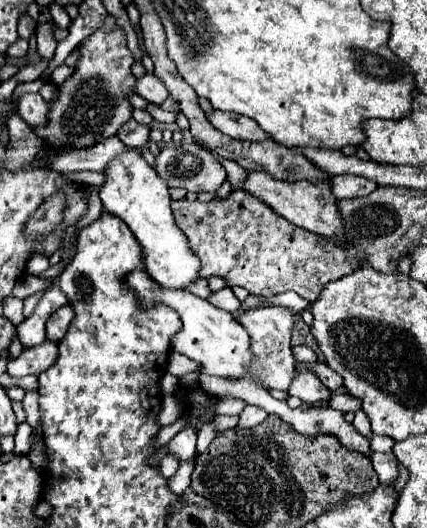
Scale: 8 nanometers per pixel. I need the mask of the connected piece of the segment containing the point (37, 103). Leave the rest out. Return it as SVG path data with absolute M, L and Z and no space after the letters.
M23 94L23 96L19 98L17 114L19 114L31 128L41 128L41 126L47 124L49 104L47 104L39 94Z

